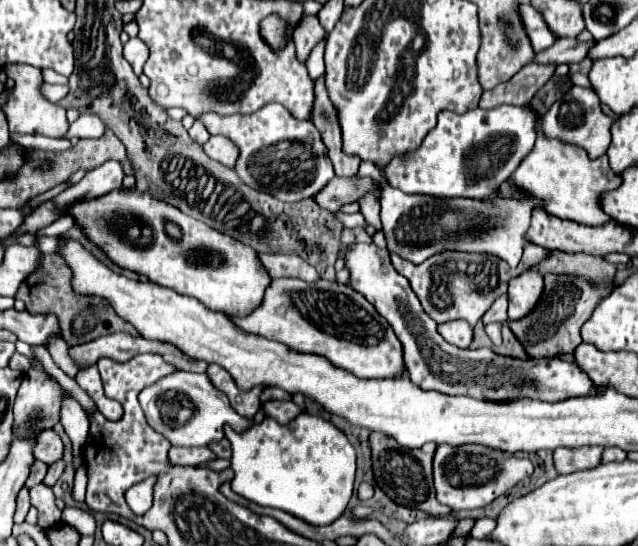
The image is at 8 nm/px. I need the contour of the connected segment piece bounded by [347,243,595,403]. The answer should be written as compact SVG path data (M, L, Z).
M349 245L347 269L351 271L349 287L361 293L393 327L405 349L405 367L415 385L425 391L441 391L443 395L467 395L487 401L513 401L521 397L539 401L563 401L579 395L593 395L591 379L569 361L561 359L511 359L491 349L459 349L437 333L437 323L423 311L409 281L391 265L389 251L375 245Z

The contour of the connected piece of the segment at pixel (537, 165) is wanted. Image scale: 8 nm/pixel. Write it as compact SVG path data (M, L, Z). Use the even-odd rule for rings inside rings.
M535 113L535 115L537 115L535 147L519 163L519 167L511 175L511 181L519 189L541 199L545 211L549 211L551 215L557 215L561 219L569 219L569 221L577 221L577 223L585 223L585 225L593 225L593 227L611 221L611 217L599 205L599 195L603 191L611 191L617 185L621 185L621 177L611 171L611 167L607 163L607 155L603 155L599 159L589 159L585 149L581 149L573 143L545 137L545 133L541 131L541 113Z

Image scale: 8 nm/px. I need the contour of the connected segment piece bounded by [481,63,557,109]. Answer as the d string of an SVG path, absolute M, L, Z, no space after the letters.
M529 63L525 65L513 79L509 79L507 83L491 89L491 91L483 91L481 97L481 107L483 109L495 109L503 103L507 105L517 105L517 107L525 107L531 103L533 95L547 83L551 81L551 77L555 75L555 67L557 65L541 65L541 63Z

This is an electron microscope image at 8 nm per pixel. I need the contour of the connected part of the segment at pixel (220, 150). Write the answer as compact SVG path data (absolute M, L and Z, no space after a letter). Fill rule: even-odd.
M217 135L217 137L211 137L211 139L203 145L203 149L205 149L205 153L207 153L211 159L223 163L225 167L229 167L229 169L235 167L235 161L237 161L239 151L237 151L237 145L235 145L233 141L229 141L227 137L219 137L219 135Z

